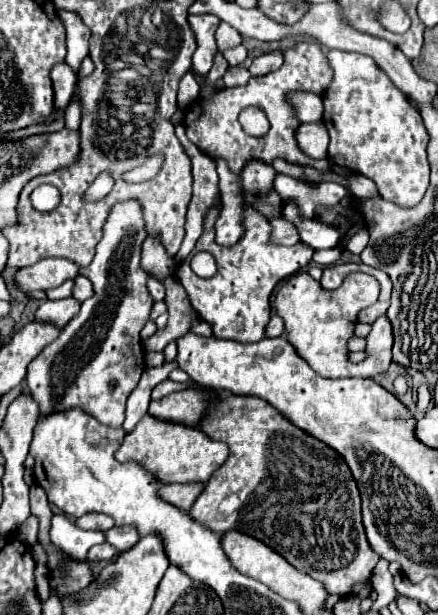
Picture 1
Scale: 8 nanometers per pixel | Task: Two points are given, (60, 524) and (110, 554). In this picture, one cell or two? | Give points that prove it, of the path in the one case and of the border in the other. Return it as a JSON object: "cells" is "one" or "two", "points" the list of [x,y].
{"cells":"two","points":[[87,559],[88,550],[90,550],[92,546],[107,543]]}

